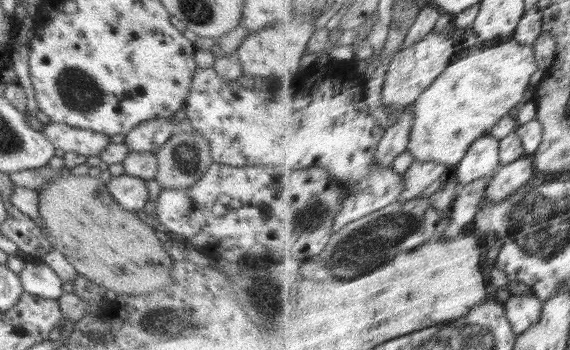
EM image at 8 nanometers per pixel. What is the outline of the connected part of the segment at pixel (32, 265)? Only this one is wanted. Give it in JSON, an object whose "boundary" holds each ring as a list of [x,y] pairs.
{"boundary":[[[40,260],[27,261],[27,264],[18,275],[24,292],[33,294],[35,297],[57,301],[64,292],[62,289],[64,281],[49,265]]]}

